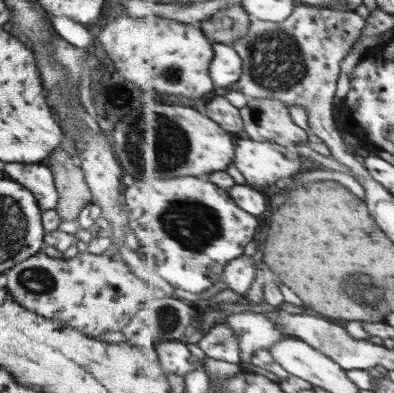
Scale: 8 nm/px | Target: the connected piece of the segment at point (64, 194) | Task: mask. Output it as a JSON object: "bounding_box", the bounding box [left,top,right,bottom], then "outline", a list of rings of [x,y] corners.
{"bounding_box":[49,151,91,221],"outline":[[[57,151],[49,157],[49,169],[58,198],[54,211],[64,221],[75,220],[80,210],[91,201],[82,170],[74,156],[65,151]]]}

